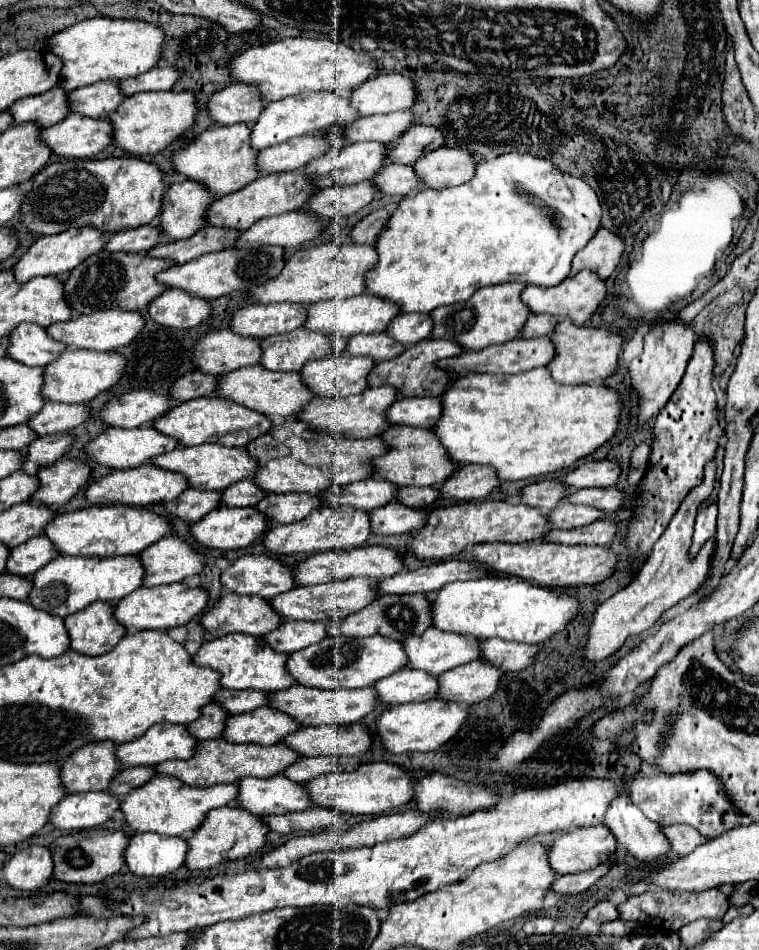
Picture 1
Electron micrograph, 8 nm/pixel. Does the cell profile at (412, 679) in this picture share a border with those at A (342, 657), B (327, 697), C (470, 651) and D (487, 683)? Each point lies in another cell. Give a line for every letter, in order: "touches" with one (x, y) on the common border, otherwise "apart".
A: touches (389, 675)
B: touches (376, 694)
C: touches (422, 670)
D: touches (439, 685)

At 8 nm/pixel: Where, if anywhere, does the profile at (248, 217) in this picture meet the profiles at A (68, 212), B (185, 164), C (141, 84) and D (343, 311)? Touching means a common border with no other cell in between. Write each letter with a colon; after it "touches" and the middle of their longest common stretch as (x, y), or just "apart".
A: apart
B: touches (240, 188)
C: apart
D: apart

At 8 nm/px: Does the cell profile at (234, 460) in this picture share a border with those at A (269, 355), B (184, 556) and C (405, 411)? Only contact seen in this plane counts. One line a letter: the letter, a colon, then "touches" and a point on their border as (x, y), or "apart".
A: apart
B: apart
C: apart

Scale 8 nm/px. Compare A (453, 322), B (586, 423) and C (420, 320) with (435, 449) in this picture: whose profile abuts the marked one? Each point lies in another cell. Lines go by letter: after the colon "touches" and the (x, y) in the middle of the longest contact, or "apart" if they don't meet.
A: apart
B: touches (444, 447)
C: apart

